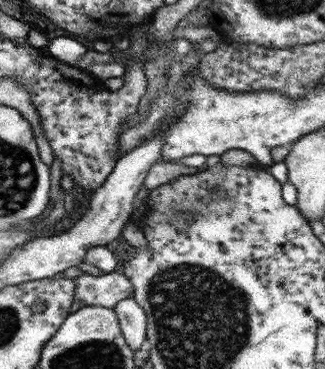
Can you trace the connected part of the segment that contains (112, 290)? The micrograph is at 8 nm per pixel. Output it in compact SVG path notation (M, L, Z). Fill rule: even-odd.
M113 272L100 277L85 274L73 281L74 301L82 303L84 307L100 306L113 309L119 301L133 298L132 283L124 273Z

